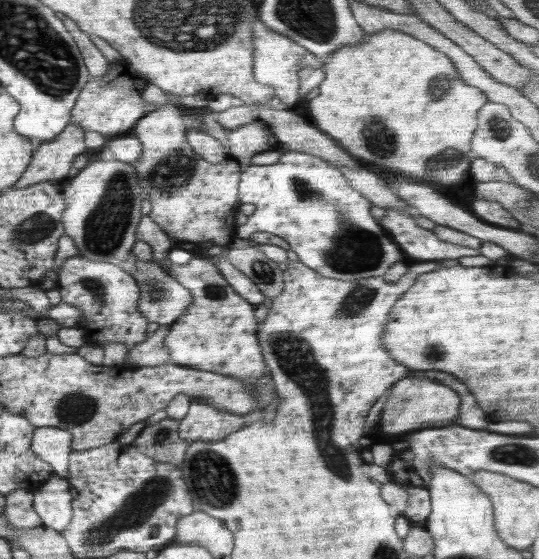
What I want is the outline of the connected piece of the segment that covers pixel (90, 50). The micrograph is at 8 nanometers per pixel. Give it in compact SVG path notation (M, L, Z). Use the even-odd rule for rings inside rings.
M68 16L64 17L62 24L64 24L66 30L70 32L72 39L78 46L91 78L102 76L106 72L110 61L102 55L102 52L100 52L94 44L92 44L90 35L80 30L80 27L72 22L72 20L68 19Z

